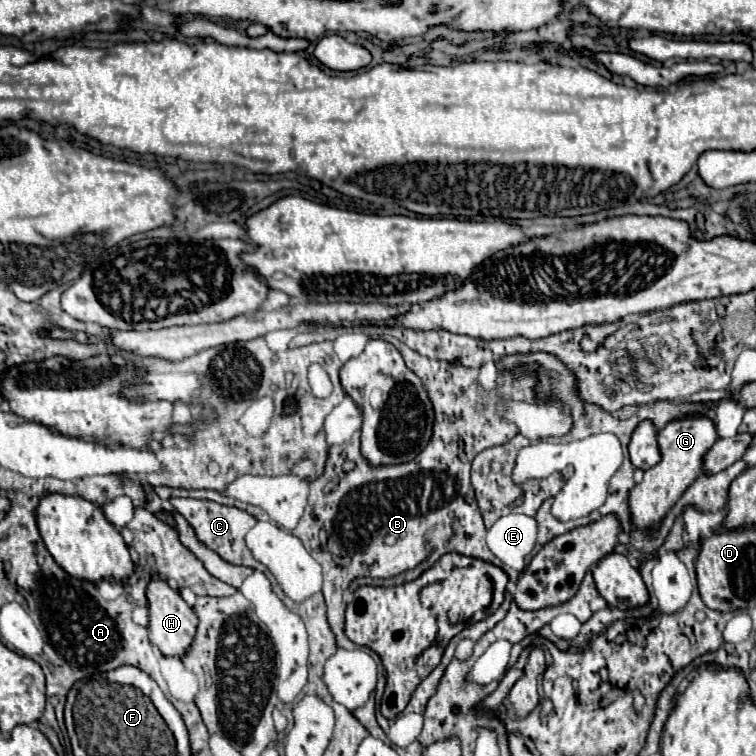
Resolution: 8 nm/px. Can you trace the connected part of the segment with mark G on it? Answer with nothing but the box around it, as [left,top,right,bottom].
[630,416,718,528]

